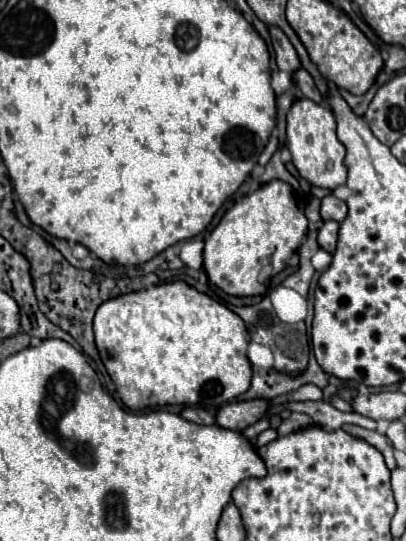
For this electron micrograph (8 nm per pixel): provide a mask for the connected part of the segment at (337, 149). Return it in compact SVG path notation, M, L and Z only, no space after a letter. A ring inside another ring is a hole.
M297 99L287 113L287 147L293 155L293 165L299 175L307 179L315 187L335 189L345 183L347 167L345 167L345 147L339 143L335 135L335 117L331 109L315 105L311 99Z

